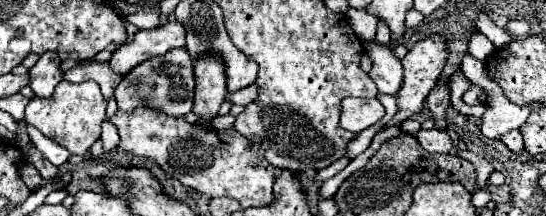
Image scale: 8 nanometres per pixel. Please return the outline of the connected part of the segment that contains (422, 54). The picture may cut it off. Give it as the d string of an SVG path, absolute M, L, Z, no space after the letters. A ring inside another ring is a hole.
M430 36L426 40L420 40L412 46L412 50L402 58L402 66L404 66L404 82L402 82L402 88L398 90L396 94L396 104L398 104L398 112L394 114L392 118L392 124L394 122L404 122L406 118L418 114L424 106L424 100L428 96L428 92L434 88L444 64L446 64L446 56L448 56L448 50L446 50L446 42L442 36Z

